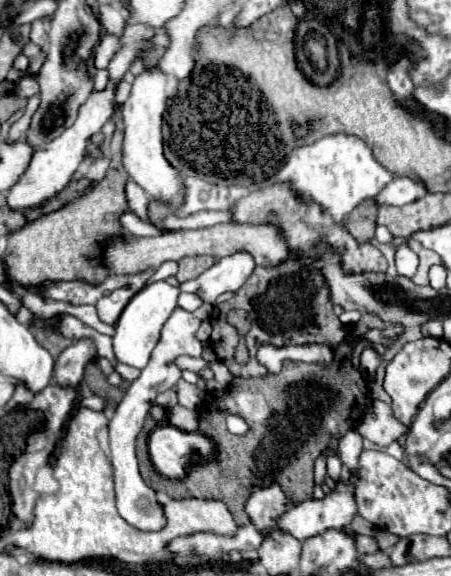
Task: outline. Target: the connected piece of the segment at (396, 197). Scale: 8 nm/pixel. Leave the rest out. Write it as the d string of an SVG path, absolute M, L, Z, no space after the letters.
M398 176L394 178L374 200L378 206L390 204L390 206L404 206L410 204L426 194L426 186L420 180L408 178L408 176Z

